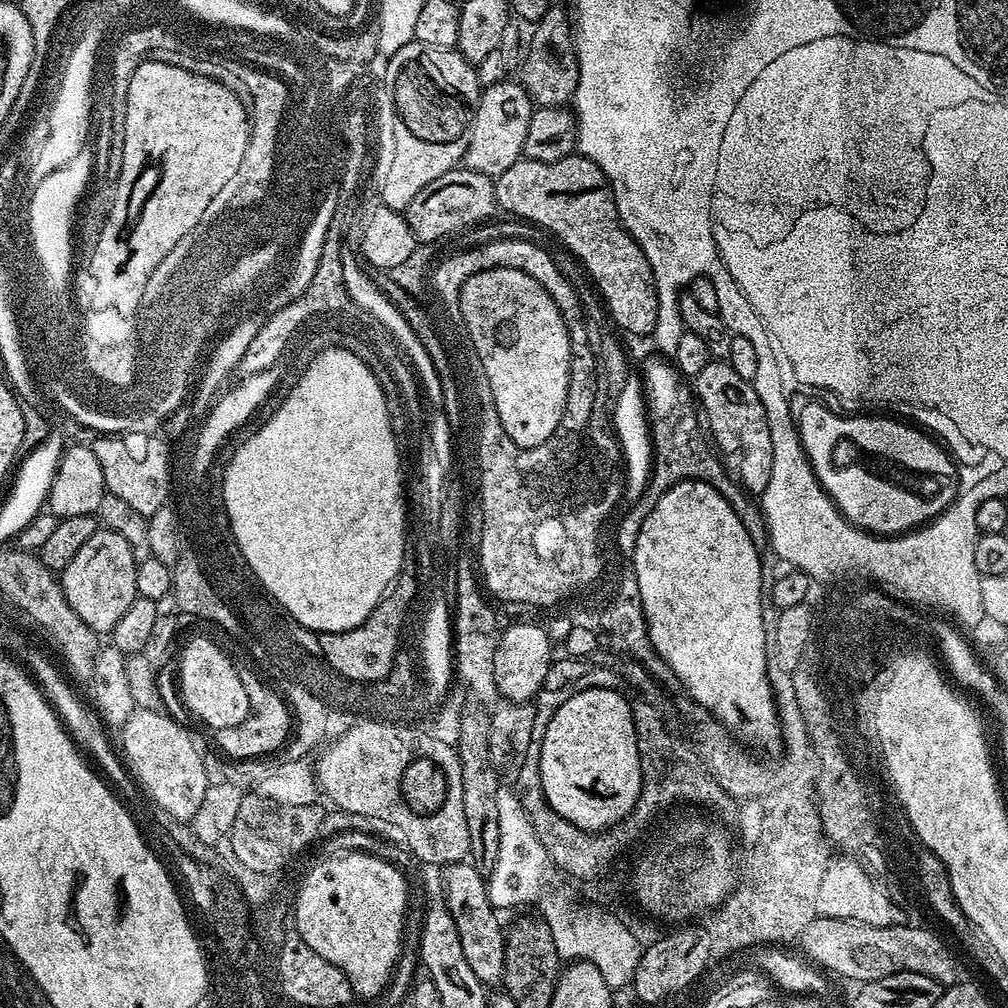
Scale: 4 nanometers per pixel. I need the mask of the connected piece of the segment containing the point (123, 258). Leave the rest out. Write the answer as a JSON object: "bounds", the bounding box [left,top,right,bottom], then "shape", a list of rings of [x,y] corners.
{"bounds":[91,58,250,308],"shape":[[[151,58],[137,63],[126,98],[121,174],[114,181],[116,194],[108,221],[104,229],[98,232],[100,245],[91,280],[99,292],[104,292],[104,296],[112,300],[112,304],[120,304],[120,308],[133,308],[145,299],[144,288],[162,258],[190,232],[197,216],[202,216],[204,206],[211,204],[220,190],[229,187],[236,172],[245,167],[243,155],[249,129],[250,112],[245,101],[216,78],[200,75],[191,67],[180,67]]]}

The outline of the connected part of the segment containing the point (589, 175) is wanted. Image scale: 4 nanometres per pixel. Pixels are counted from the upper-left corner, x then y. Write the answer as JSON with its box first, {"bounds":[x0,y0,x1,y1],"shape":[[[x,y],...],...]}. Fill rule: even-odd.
{"bounds":[495,154,656,337],"shape":[[[573,154],[563,156],[561,160],[518,159],[501,176],[495,177],[496,203],[505,208],[507,215],[519,218],[537,229],[549,228],[563,247],[573,253],[583,265],[595,291],[602,297],[603,307],[610,317],[611,323],[629,332],[632,336],[647,337],[656,321],[656,288],[652,285],[652,271],[642,254],[640,247],[634,242],[632,235],[625,230],[616,214],[616,203],[612,197],[612,189],[602,170],[585,156]]]}

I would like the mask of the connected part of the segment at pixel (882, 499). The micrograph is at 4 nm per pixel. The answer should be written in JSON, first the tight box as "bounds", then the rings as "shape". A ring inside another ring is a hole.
{"bounds":[798,404,958,534],"shape":[[[808,404],[798,412],[798,427],[800,440],[804,443],[804,453],[808,455],[808,461],[812,463],[812,471],[816,479],[820,481],[820,487],[832,497],[832,503],[840,509],[845,520],[856,525],[861,530],[867,530],[872,534],[904,534],[925,522],[931,521],[940,515],[956,497],[958,485],[958,468],[953,457],[945,449],[936,443],[931,435],[923,436],[916,428],[911,428],[908,422],[899,419],[875,420],[872,416],[839,416],[831,412],[824,404]]]}

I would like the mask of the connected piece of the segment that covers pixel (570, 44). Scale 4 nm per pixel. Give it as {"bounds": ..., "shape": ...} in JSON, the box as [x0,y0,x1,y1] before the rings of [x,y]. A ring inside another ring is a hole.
{"bounds":[518,10,580,108],"shape":[[[549,10],[542,19],[535,21],[533,28],[536,29],[533,30],[532,41],[528,44],[528,57],[521,62],[518,75],[518,80],[528,92],[533,105],[542,108],[567,105],[576,95],[580,77],[569,17],[556,11]]]}

